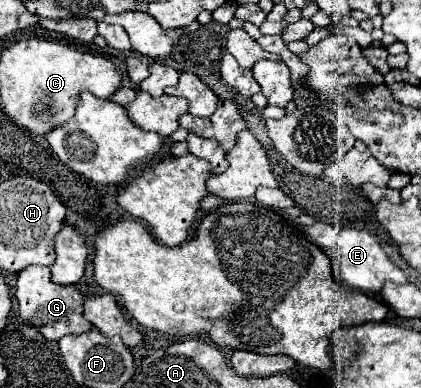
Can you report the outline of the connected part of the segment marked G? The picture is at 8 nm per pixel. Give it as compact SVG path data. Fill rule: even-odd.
M28 266L18 274L16 280L16 298L18 298L18 310L20 318L34 326L46 340L60 340L66 334L84 334L92 330L92 324L82 316L82 304L84 296L74 286L60 286L50 280L50 268L46 266Z

